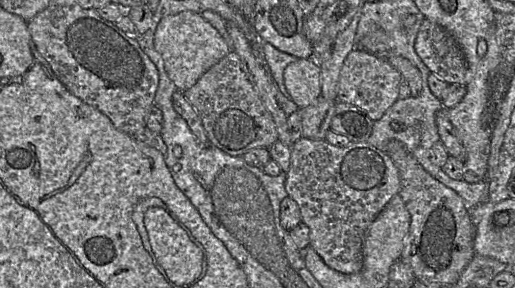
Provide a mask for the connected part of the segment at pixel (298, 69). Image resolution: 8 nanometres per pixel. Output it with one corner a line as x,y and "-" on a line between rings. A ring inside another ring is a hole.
301,58
289,64
283,77
291,100
300,109
321,97
321,69
314,58

